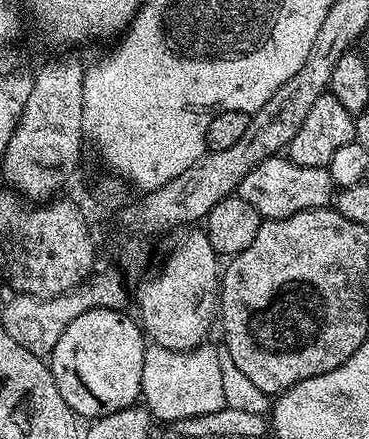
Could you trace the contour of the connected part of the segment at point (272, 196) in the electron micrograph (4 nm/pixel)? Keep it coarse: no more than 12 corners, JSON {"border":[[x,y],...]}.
{"border":[[286,157],[250,169],[235,194],[264,219],[329,206],[327,167]]}

